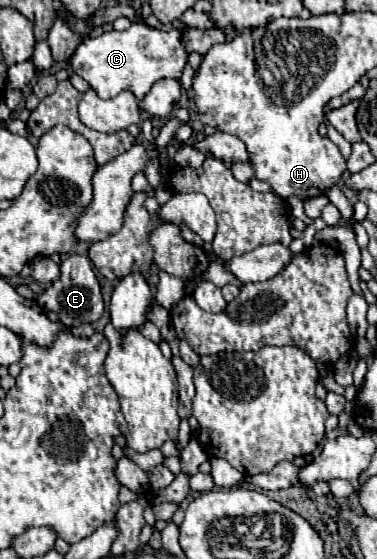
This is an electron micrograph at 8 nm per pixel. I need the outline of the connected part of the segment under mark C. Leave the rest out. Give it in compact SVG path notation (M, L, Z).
M134 22L124 32L110 30L96 38L84 38L70 64L72 70L98 92L100 98L114 98L122 90L130 90L140 102L150 92L154 82L162 78L180 80L182 70L188 64L188 52L180 28L158 30L148 24Z

